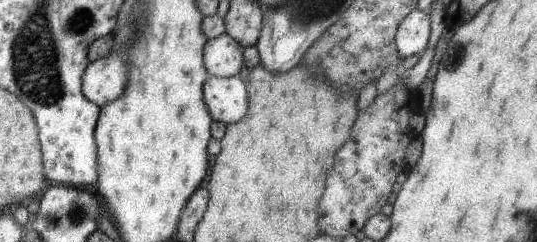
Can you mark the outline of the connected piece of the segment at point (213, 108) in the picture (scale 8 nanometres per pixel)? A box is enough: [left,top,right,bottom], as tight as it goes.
[202,75,248,123]

